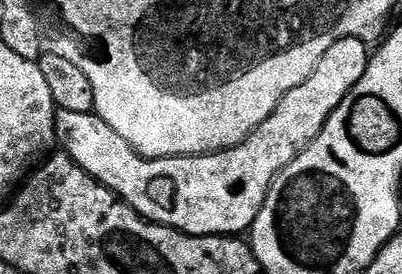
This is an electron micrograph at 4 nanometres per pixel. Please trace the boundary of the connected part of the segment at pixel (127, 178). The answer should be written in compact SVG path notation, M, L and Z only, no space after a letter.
M346 37L330 49L318 61L314 73L302 81L290 93L282 97L280 104L252 130L238 145L225 151L214 151L210 155L179 155L169 159L145 159L139 155L102 117L92 111L74 113L57 110L56 143L79 165L90 177L94 177L102 186L108 187L119 199L123 199L136 210L141 217L150 223L161 223L163 227L175 227L183 235L226 235L239 236L251 228L258 217L262 205L266 201L266 193L276 180L276 174L290 161L298 158L309 145L322 133L326 121L342 105L346 93L362 81L362 73L366 73L366 65L370 58L369 44L361 39Z

